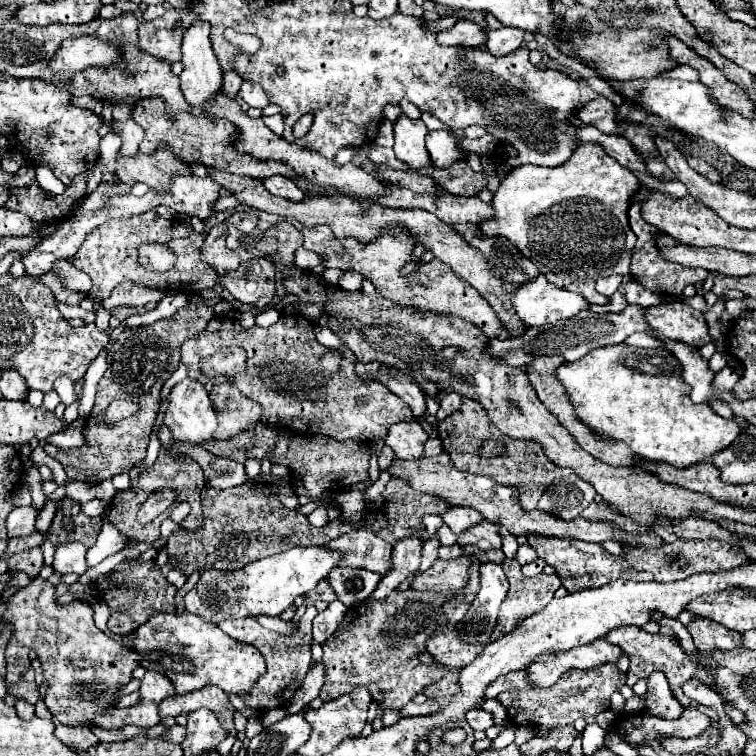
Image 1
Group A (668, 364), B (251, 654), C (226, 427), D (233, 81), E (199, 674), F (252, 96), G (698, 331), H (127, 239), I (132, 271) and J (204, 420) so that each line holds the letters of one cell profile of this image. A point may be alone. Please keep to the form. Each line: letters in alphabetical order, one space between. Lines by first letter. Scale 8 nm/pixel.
A
B E
C
D
F
G
H I
J

